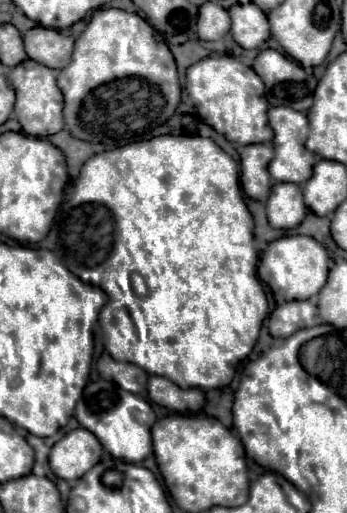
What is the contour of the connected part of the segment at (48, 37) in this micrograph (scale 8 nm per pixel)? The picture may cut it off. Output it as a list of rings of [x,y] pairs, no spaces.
[[[36,26],[24,34],[24,48],[28,58],[46,64],[48,68],[64,68],[70,64],[74,40],[58,30]]]

